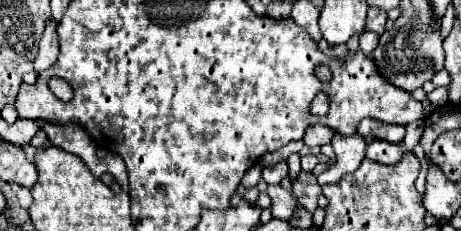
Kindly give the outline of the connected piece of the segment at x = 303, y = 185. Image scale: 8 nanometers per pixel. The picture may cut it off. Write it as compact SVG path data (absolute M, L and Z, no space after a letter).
M301 171L299 177L293 181L291 191L293 191L299 207L303 207L311 213L317 209L317 197L321 195L321 185L317 183L317 177L313 173Z

